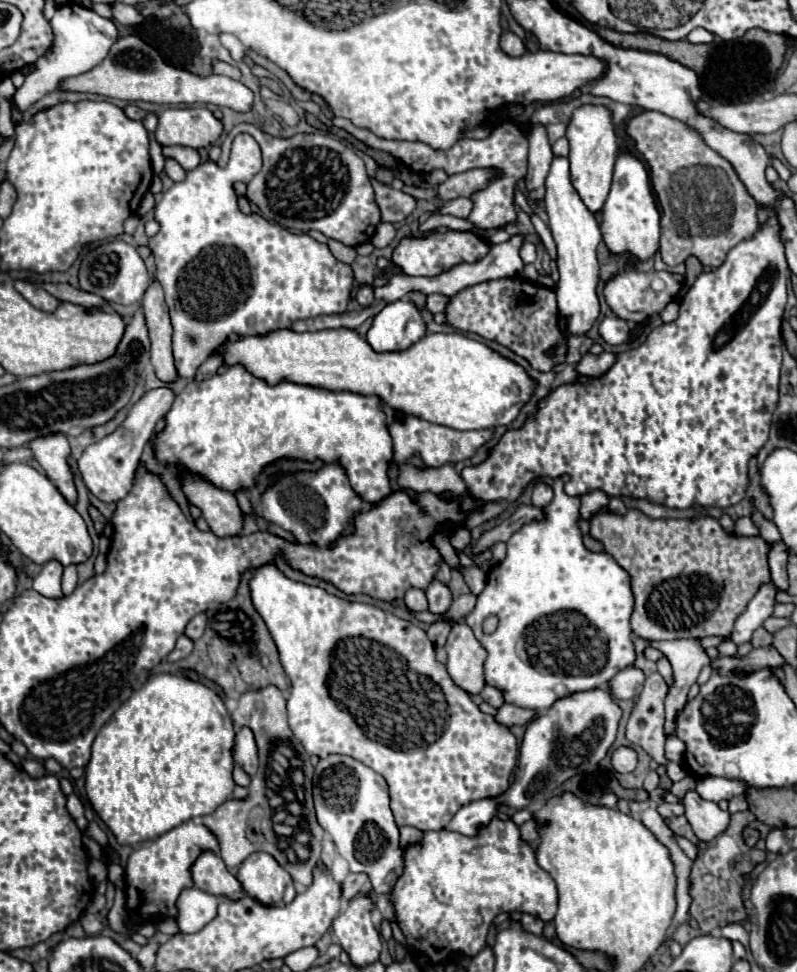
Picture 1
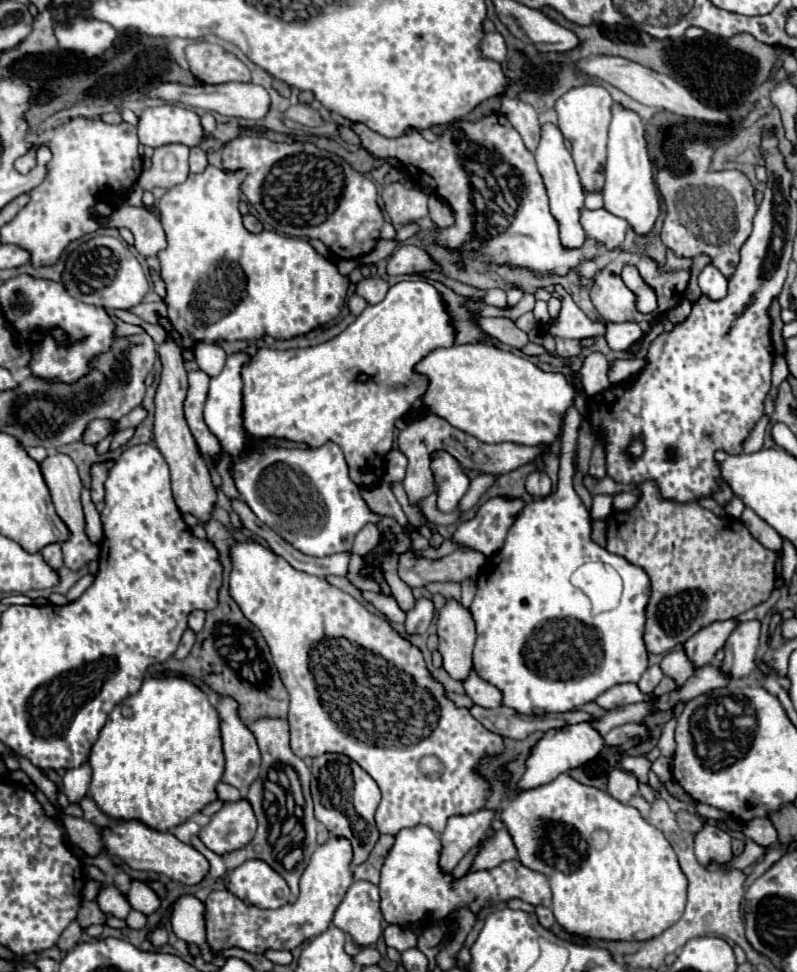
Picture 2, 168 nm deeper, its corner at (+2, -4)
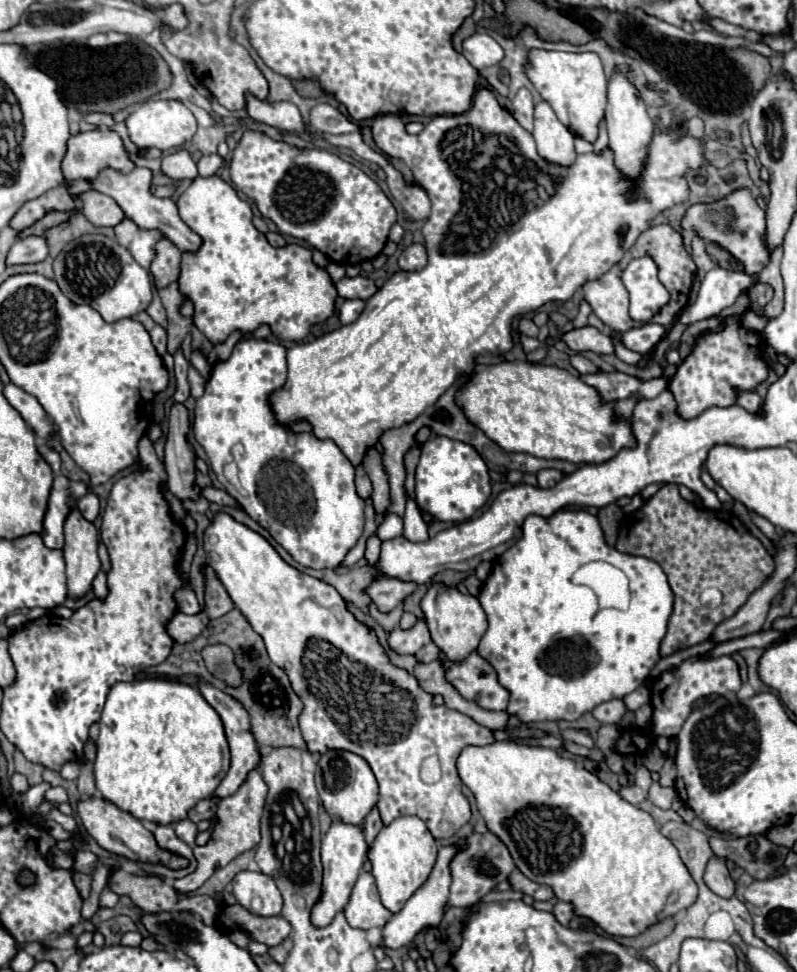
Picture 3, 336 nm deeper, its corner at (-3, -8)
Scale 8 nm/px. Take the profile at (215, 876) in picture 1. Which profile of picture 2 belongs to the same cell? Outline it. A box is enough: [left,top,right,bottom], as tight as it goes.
[101,822,209,886]

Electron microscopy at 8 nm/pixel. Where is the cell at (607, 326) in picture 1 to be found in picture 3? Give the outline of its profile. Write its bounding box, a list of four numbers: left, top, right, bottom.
[622,324,666,354]

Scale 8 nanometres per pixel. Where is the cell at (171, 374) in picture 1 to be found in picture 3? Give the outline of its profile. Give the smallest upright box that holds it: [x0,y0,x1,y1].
[164,404,198,498]

